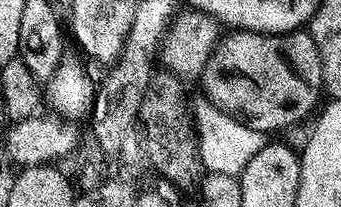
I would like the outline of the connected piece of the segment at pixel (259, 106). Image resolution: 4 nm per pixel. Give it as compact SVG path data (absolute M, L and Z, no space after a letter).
M232 30L216 41L216 48L204 66L203 84L204 92L208 95L205 96L207 103L250 126L250 130L271 134L279 128L288 128L298 123L312 107L317 107L316 99L322 96L324 86L318 46L314 46L314 38L306 30L275 34Z

